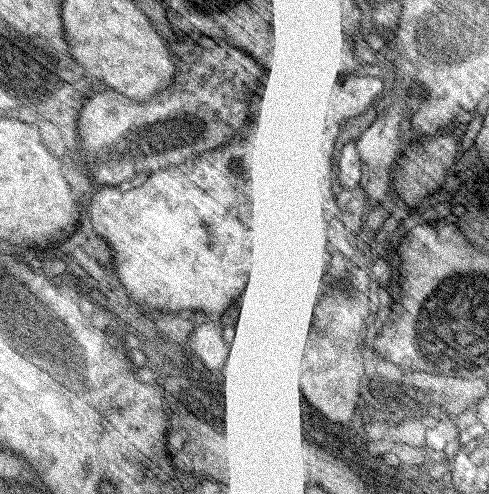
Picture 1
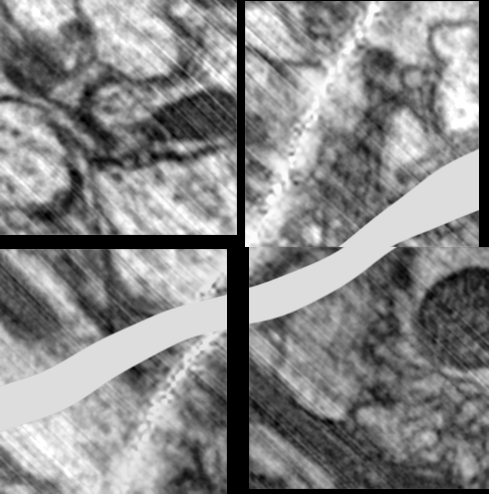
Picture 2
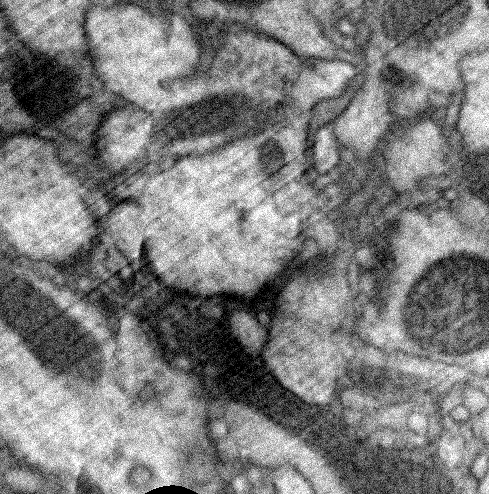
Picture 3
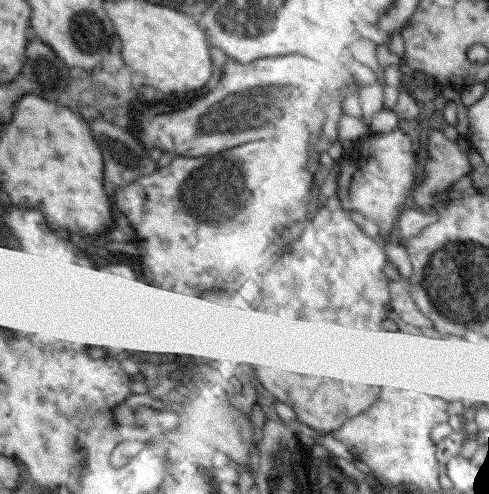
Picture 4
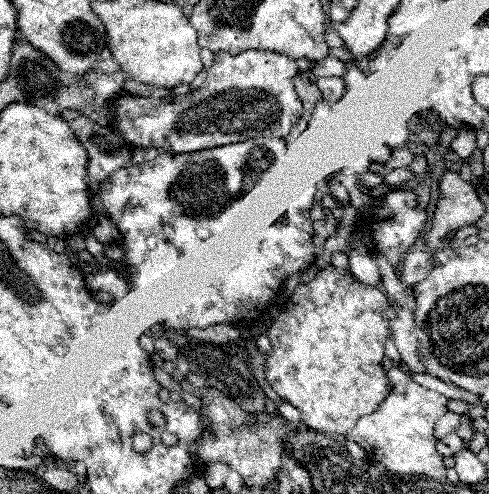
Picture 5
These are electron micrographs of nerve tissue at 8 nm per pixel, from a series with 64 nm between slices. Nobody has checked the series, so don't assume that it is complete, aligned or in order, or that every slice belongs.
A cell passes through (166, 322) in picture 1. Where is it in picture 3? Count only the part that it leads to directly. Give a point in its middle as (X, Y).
(215, 315)

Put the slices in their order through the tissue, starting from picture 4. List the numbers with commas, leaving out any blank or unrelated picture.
4, 5, 2, 3, 1

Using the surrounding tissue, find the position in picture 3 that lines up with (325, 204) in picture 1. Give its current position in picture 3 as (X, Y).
(299, 188)

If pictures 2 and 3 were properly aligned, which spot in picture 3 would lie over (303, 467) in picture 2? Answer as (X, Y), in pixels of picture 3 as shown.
(290, 449)

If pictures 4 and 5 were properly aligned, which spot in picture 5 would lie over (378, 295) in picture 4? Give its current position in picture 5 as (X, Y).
(384, 341)

